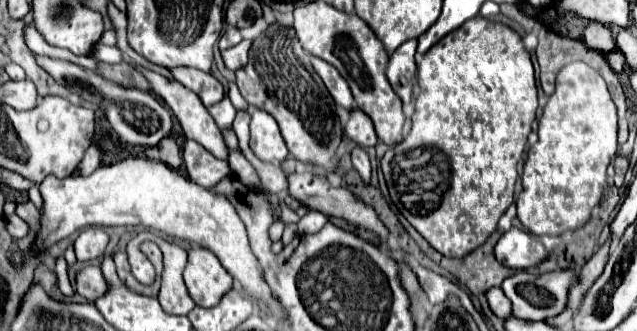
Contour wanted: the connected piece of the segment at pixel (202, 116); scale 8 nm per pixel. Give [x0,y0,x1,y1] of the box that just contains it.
[133,65,227,159]

